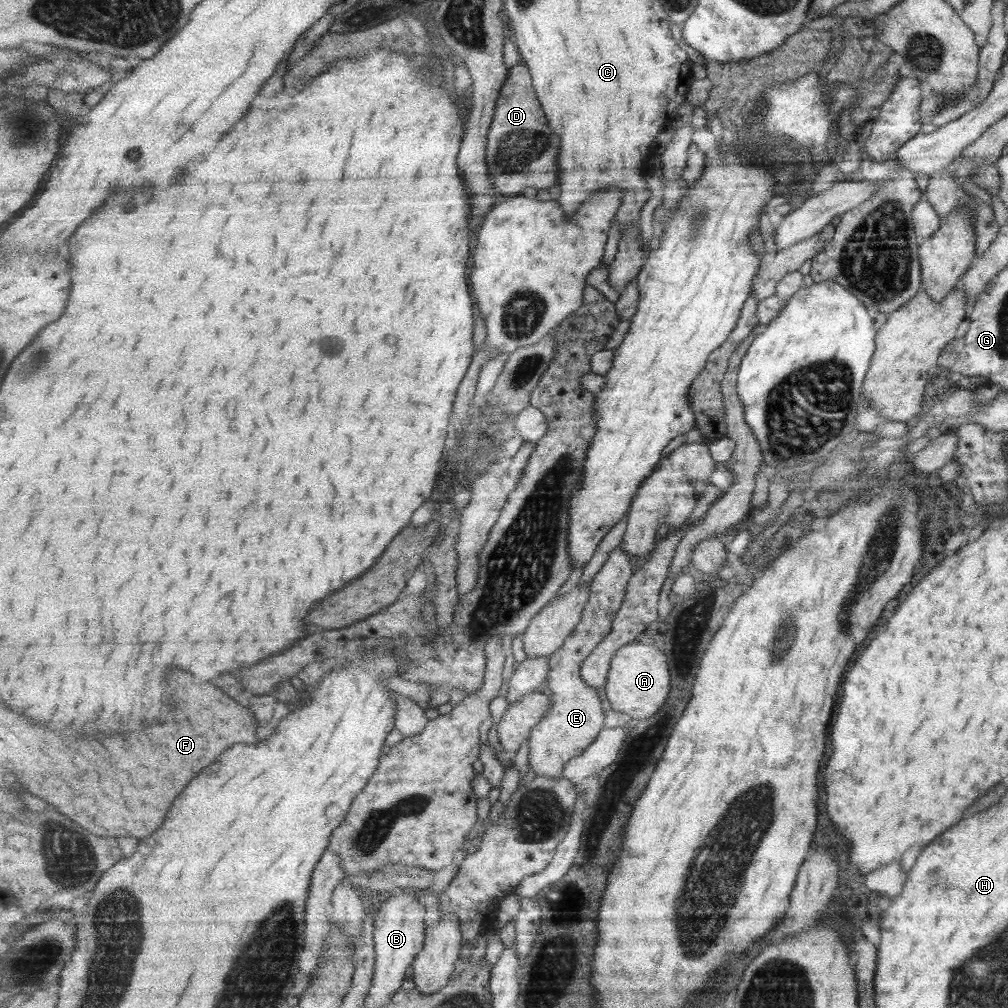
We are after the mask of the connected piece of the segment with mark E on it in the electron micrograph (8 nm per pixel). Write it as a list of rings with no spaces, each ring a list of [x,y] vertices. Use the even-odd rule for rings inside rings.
[[[617,546],[609,554],[605,564],[594,576],[591,584],[591,598],[584,606],[581,622],[575,631],[567,637],[564,645],[549,658],[550,673],[548,688],[553,692],[550,696],[554,705],[541,722],[534,726],[530,734],[528,762],[538,776],[560,778],[566,764],[578,757],[591,743],[597,740],[606,727],[606,711],[603,710],[597,689],[589,686],[582,676],[582,664],[586,658],[611,633],[618,610],[626,600],[627,590],[633,574],[629,556]]]

